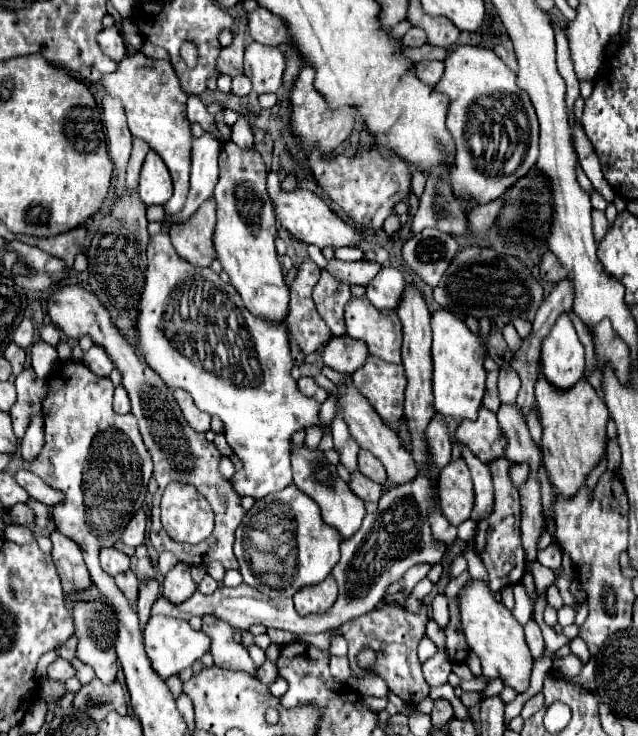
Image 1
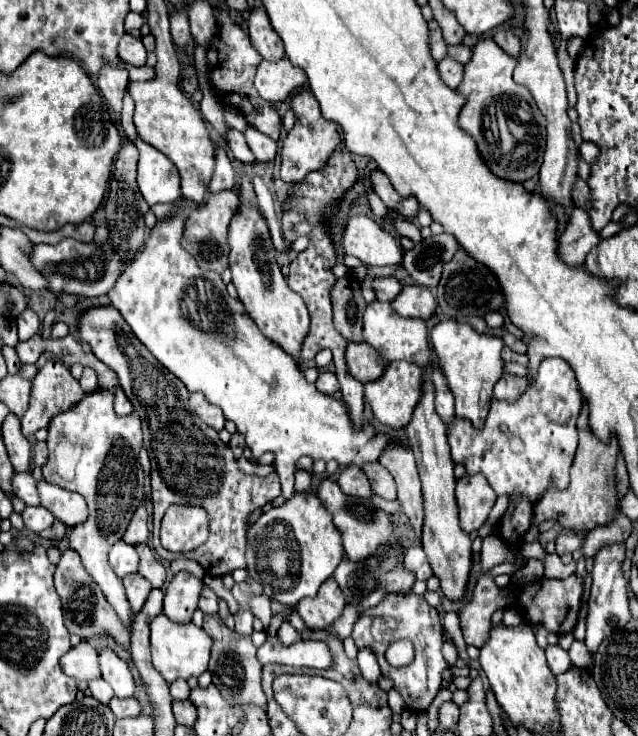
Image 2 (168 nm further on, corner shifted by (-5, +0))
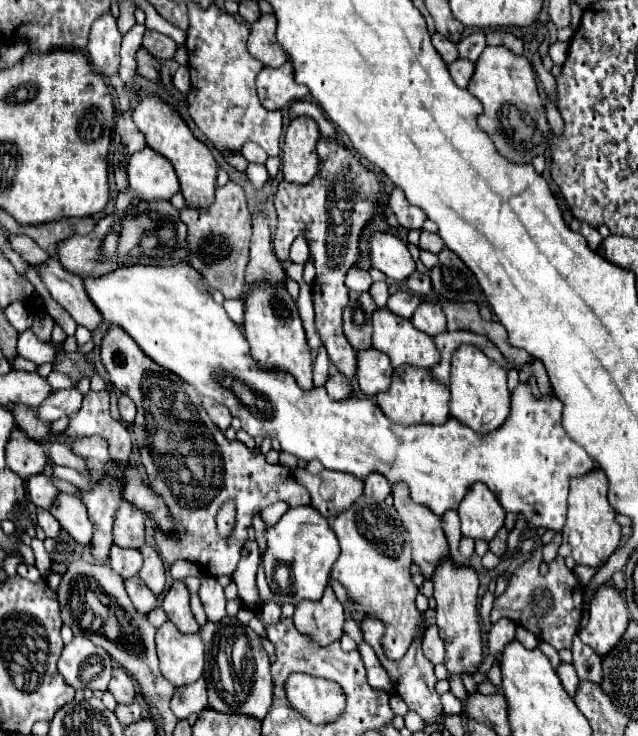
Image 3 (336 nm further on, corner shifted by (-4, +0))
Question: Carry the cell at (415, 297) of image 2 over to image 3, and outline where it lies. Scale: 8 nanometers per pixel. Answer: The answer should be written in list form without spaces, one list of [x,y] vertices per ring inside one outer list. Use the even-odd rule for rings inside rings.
[[[422,302],[418,306],[418,310],[412,316],[412,324],[422,330],[428,336],[436,336],[446,332],[446,318],[440,306],[436,306],[434,302]]]

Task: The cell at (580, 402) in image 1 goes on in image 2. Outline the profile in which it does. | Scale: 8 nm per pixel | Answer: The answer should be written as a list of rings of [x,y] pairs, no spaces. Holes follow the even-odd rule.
[[[579,414],[577,432],[579,432],[579,448],[571,466],[571,484],[565,490],[549,486],[549,490],[533,508],[535,510],[533,524],[539,524],[547,518],[555,518],[559,524],[563,524],[563,528],[591,530],[597,524],[607,524],[613,518],[613,510],[617,508],[613,468],[619,446],[617,442],[609,442],[609,446],[605,446],[605,442],[597,442],[597,438],[589,434],[589,414]]]

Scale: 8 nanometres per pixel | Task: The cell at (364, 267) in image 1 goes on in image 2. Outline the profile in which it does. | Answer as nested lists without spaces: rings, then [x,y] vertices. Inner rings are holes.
[[[379,276],[379,278],[375,278],[371,282],[371,286],[373,286],[377,302],[389,302],[401,292],[401,282],[397,278],[393,278],[393,276],[387,276],[387,278]]]

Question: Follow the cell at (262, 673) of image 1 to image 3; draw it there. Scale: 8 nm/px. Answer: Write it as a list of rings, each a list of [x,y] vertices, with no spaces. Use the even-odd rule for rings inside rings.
[[[266,602],[260,614],[262,614],[264,626],[270,624],[270,622],[276,622],[276,620],[280,620],[280,604],[278,602]]]

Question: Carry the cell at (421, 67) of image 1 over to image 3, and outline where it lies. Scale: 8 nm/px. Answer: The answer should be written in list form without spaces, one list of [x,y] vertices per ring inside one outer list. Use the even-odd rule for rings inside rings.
[[[458,58],[456,62],[452,62],[452,64],[448,66],[448,72],[450,72],[452,80],[454,80],[460,88],[466,88],[468,82],[470,82],[470,78],[472,78],[472,74],[474,74],[474,62],[464,60],[464,58]]]

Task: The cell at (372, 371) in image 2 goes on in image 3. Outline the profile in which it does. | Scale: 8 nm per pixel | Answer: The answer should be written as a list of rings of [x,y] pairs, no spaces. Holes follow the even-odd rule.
[[[376,348],[360,350],[358,352],[358,364],[356,364],[356,378],[358,386],[366,396],[376,396],[384,390],[388,390],[392,380],[392,364],[390,358]]]

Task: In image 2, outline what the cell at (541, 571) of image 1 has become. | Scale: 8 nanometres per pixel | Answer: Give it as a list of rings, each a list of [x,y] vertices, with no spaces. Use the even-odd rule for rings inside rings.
[[[549,554],[545,558],[545,576],[571,576],[575,572],[575,562],[563,564],[559,554]]]

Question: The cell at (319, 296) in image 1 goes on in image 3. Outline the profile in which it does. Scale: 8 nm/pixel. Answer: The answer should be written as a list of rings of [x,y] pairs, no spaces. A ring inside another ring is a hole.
[[[350,292],[350,302],[344,308],[344,334],[356,350],[372,346],[372,314],[376,308],[368,292]]]

